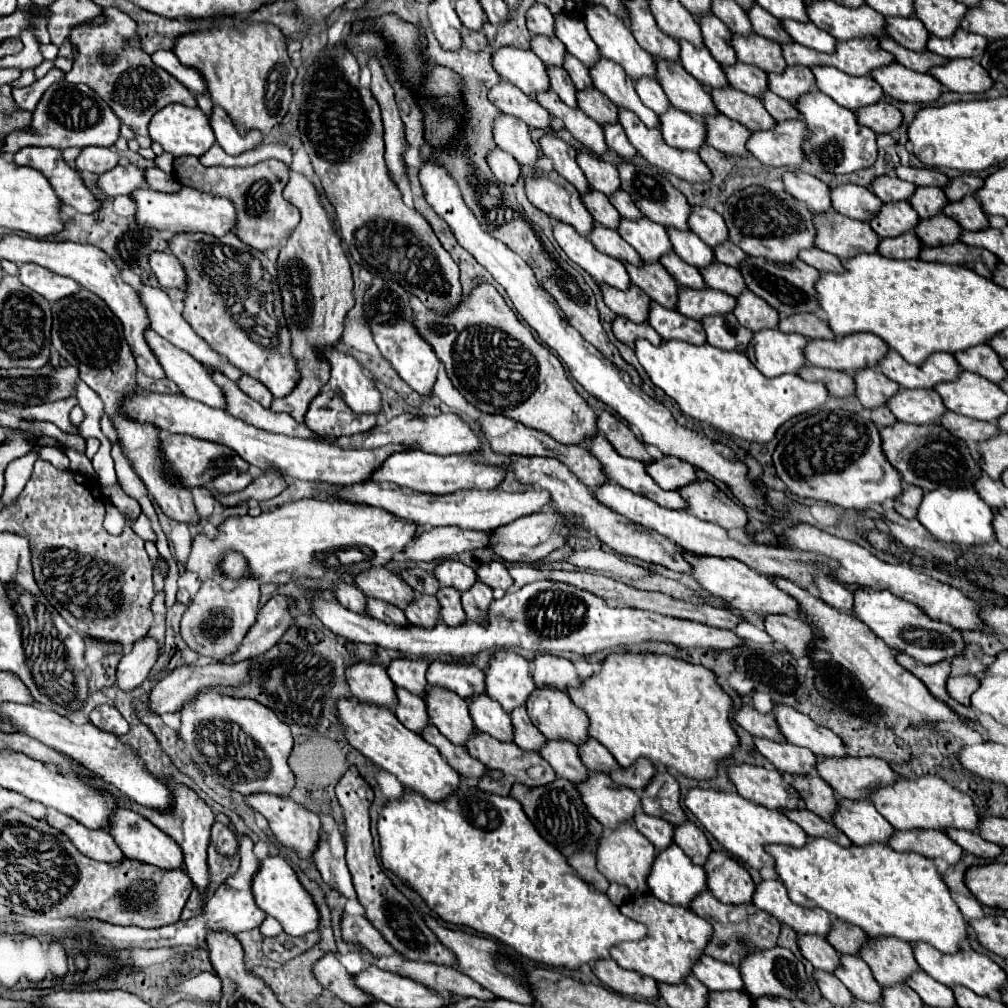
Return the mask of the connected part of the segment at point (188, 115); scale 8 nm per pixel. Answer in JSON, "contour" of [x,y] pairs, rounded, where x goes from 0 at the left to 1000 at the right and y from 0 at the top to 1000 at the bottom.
{"contour":[[[169,103],[161,109],[157,109],[149,119],[149,137],[153,141],[161,143],[161,147],[173,155],[187,155],[187,153],[200,155],[214,141],[206,115],[196,105],[187,107],[183,103]]]}

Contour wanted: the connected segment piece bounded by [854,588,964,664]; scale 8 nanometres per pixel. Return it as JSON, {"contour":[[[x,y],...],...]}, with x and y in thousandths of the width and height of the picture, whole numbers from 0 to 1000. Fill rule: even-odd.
{"contour":[[[849,583],[847,585],[847,611],[853,617],[857,617],[871,633],[875,633],[885,645],[903,649],[913,659],[927,659],[933,655],[942,655],[944,651],[948,651],[956,645],[954,631],[948,623],[944,623],[937,617],[925,615],[907,599],[893,595],[891,591],[887,591],[879,585]]]}

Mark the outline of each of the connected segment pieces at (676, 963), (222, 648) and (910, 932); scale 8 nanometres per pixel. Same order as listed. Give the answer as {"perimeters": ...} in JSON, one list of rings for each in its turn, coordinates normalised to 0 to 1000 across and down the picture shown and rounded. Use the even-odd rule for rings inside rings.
{"perimeters":[[[[637,887],[633,891],[625,891],[615,899],[617,907],[637,915],[643,919],[643,929],[635,935],[617,935],[605,942],[605,948],[621,962],[629,962],[633,966],[641,966],[657,976],[677,976],[681,968],[687,966],[687,958],[700,942],[700,937],[704,937],[704,929],[708,927],[708,921],[704,921],[704,915],[696,913],[687,903],[679,903],[675,899],[657,897],[647,887]]],[[[228,548],[220,558],[220,565],[228,573],[236,573],[238,579],[232,585],[224,587],[214,577],[202,577],[198,581],[196,589],[190,593],[190,597],[179,617],[179,627],[181,627],[183,637],[192,647],[196,647],[196,651],[204,657],[224,657],[226,651],[230,651],[236,645],[236,639],[240,639],[244,627],[254,619],[254,611],[258,605],[258,597],[256,597],[258,579],[254,575],[246,573],[242,552]]],[[[802,831],[796,841],[766,837],[760,843],[770,851],[770,865],[782,881],[782,889],[788,897],[798,901],[815,901],[831,913],[853,919],[865,931],[887,929],[897,935],[919,935],[937,946],[948,946],[954,942],[954,937],[966,929],[929,857],[917,849],[887,845],[879,837],[835,841],[819,831]]]]}

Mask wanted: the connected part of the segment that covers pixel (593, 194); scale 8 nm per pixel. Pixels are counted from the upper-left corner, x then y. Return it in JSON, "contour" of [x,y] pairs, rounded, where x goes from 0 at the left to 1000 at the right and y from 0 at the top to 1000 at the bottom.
{"contour":[[[585,188],[581,194],[577,194],[577,200],[581,202],[583,210],[589,214],[589,218],[605,228],[613,228],[613,222],[617,218],[617,214],[613,214],[613,208],[607,206],[603,194],[599,194],[597,190]]]}

